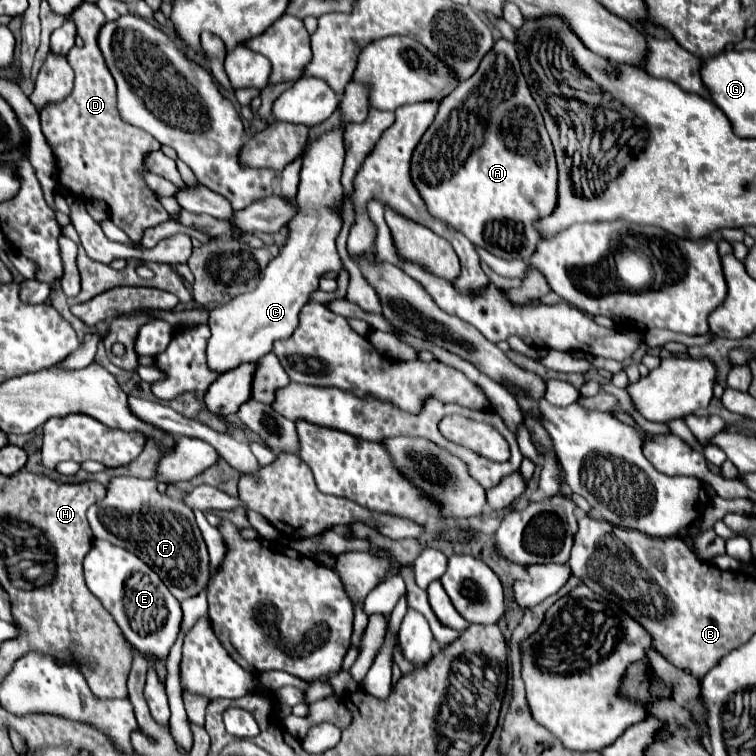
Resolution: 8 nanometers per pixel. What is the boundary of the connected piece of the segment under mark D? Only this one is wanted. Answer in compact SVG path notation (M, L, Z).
M82 3L70 19L76 23L76 31L84 39L84 46L74 46L66 57L76 73L76 81L72 93L64 101L52 103L40 111L42 131L54 149L58 183L74 197L108 203L114 225L138 243L144 229L156 227L170 217L154 193L138 177L138 171L144 169L144 153L160 149L160 143L156 143L156 139L152 139L146 131L124 123L124 119L120 119L120 111L116 111L116 83L96 43L98 31L106 21L104 13L98 7L92 7L92 3Z

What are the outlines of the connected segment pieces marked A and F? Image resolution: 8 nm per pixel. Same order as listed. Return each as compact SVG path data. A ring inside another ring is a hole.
M498 39L480 67L492 71L492 77L478 71L460 83L460 93L456 87L440 103L434 123L412 153L410 175L434 217L500 259L526 261L540 241L534 221L548 217L556 205L554 151L530 91L528 97L518 93L528 85L520 71L516 45Z
M156 475L152 479L136 477L114 477L108 485L106 497L88 509L90 529L96 539L106 539L112 545L124 547L138 555L144 563L164 579L170 593L182 601L186 597L198 595L210 579L210 559L204 539L194 525L194 513L182 501L174 501L168 495L158 493L156 481L164 477Z

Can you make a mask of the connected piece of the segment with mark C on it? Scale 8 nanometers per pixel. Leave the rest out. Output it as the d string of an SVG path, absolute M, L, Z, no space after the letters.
M350 81L342 97L342 125L308 145L300 171L298 187L298 215L290 221L290 233L286 245L278 257L272 259L264 271L260 285L244 295L238 295L230 303L224 303L210 311L208 327L212 337L208 339L208 369L214 373L226 373L242 363L256 363L262 355L272 351L274 341L288 339L298 327L298 313L308 301L308 295L318 289L318 279L326 271L340 273L344 269L338 251L336 237L342 227L342 219L334 207L342 199L342 163L344 143L342 129L348 121L364 121L368 113L368 89L362 83Z

